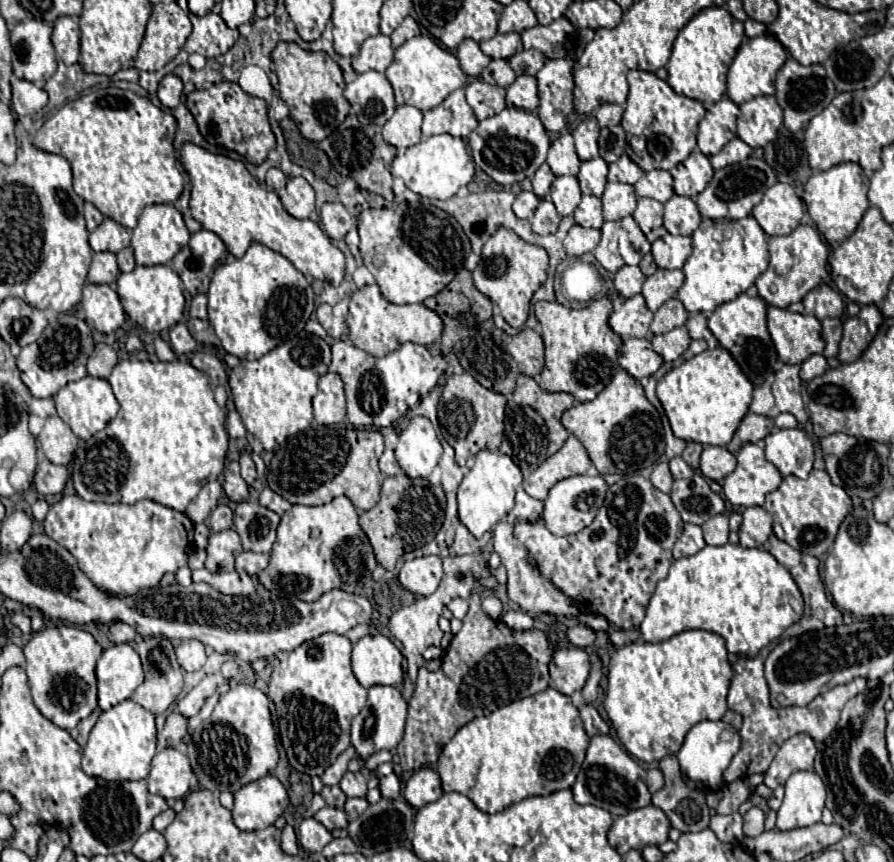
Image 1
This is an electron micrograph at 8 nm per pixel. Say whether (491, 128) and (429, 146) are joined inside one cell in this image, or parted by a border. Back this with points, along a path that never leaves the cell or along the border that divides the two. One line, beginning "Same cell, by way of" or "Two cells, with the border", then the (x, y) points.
Two cells, with the border (466, 141), (467, 146), (469, 146), (469, 152), (471, 152), (471, 156), (473, 157), (475, 166)

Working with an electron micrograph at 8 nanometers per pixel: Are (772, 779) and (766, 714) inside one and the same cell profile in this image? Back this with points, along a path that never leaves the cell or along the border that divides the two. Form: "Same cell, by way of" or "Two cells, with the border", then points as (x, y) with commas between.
Two cells, with the border (764, 774), (770, 768), (770, 763), (774, 760), (778, 749), (795, 734), (810, 734), (810, 737), (813, 737), (814, 741), (819, 744)

